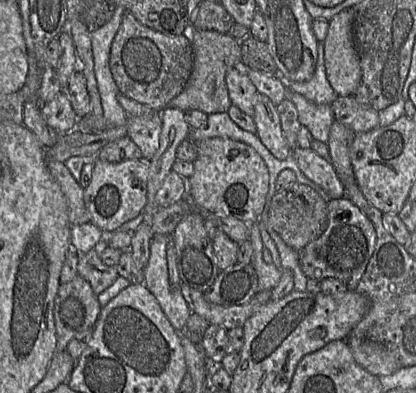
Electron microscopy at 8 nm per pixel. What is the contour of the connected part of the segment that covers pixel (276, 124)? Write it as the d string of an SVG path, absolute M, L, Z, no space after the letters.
M259 92L255 99L253 119L257 128L256 135L266 148L279 160L290 157L292 150L284 138L276 105Z

